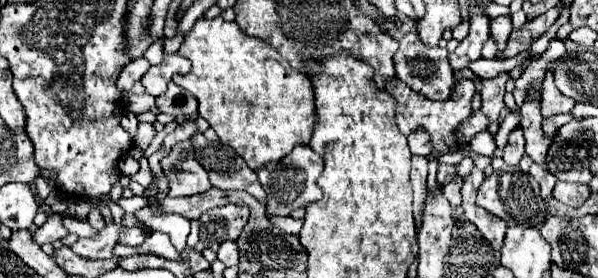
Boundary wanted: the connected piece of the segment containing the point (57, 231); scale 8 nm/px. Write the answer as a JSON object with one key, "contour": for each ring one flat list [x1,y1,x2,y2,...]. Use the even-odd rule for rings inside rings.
{"contour":[[59,214,49,216,47,222,31,234,31,238,33,238,33,242,35,242,37,246,53,244,55,240,59,240,59,238,63,238,63,236,67,236,67,230,61,226,61,216,59,216]]}

